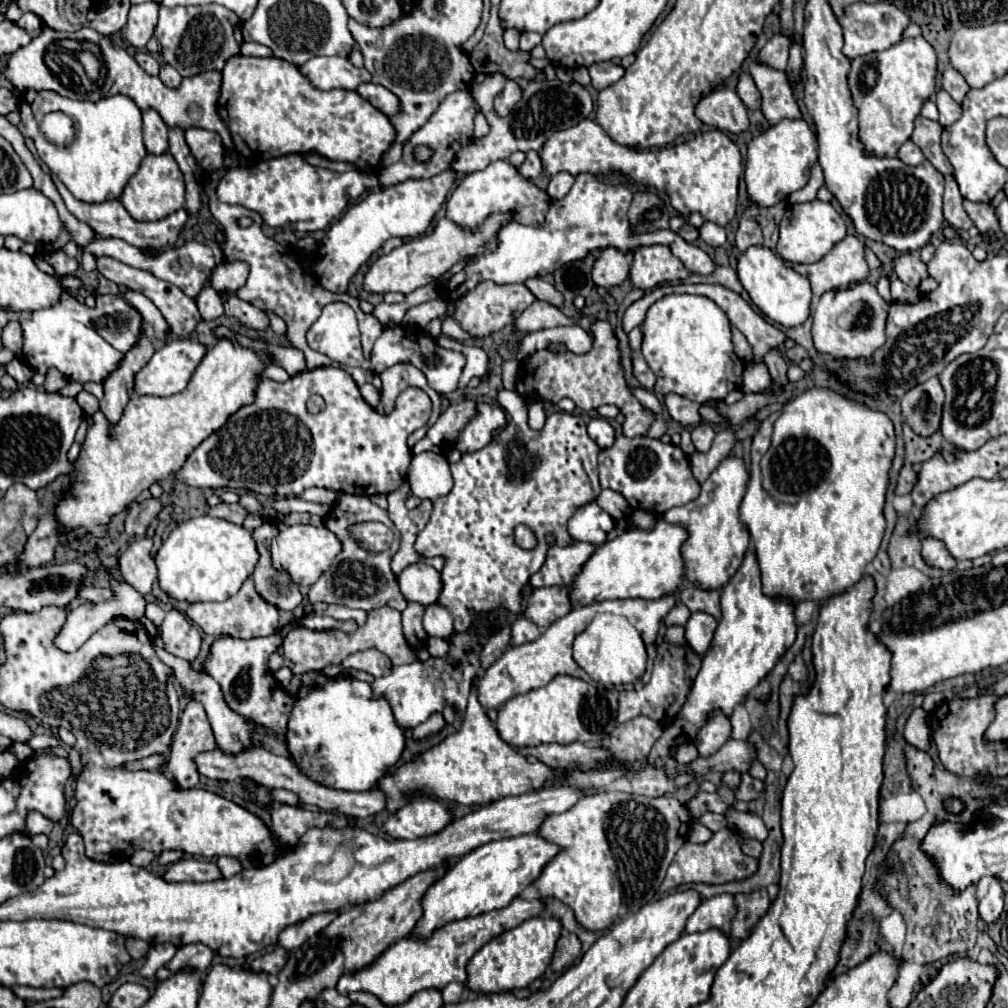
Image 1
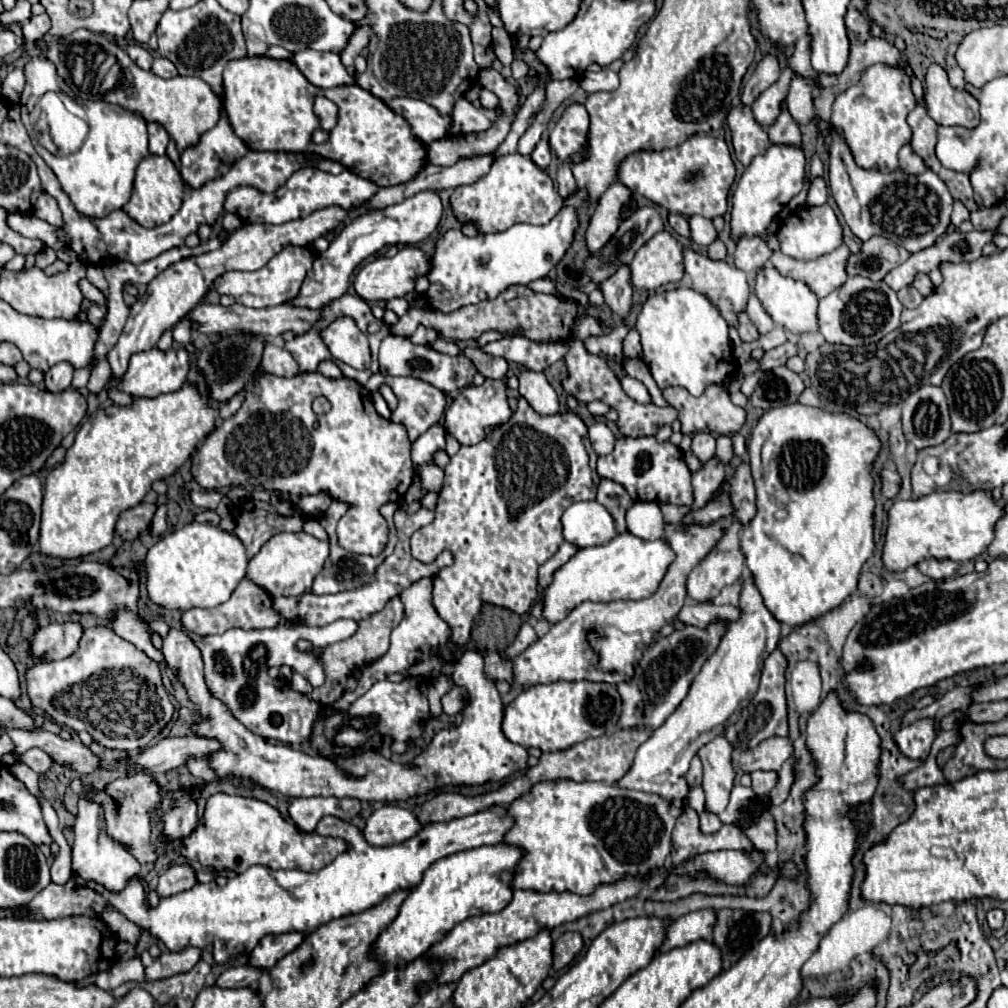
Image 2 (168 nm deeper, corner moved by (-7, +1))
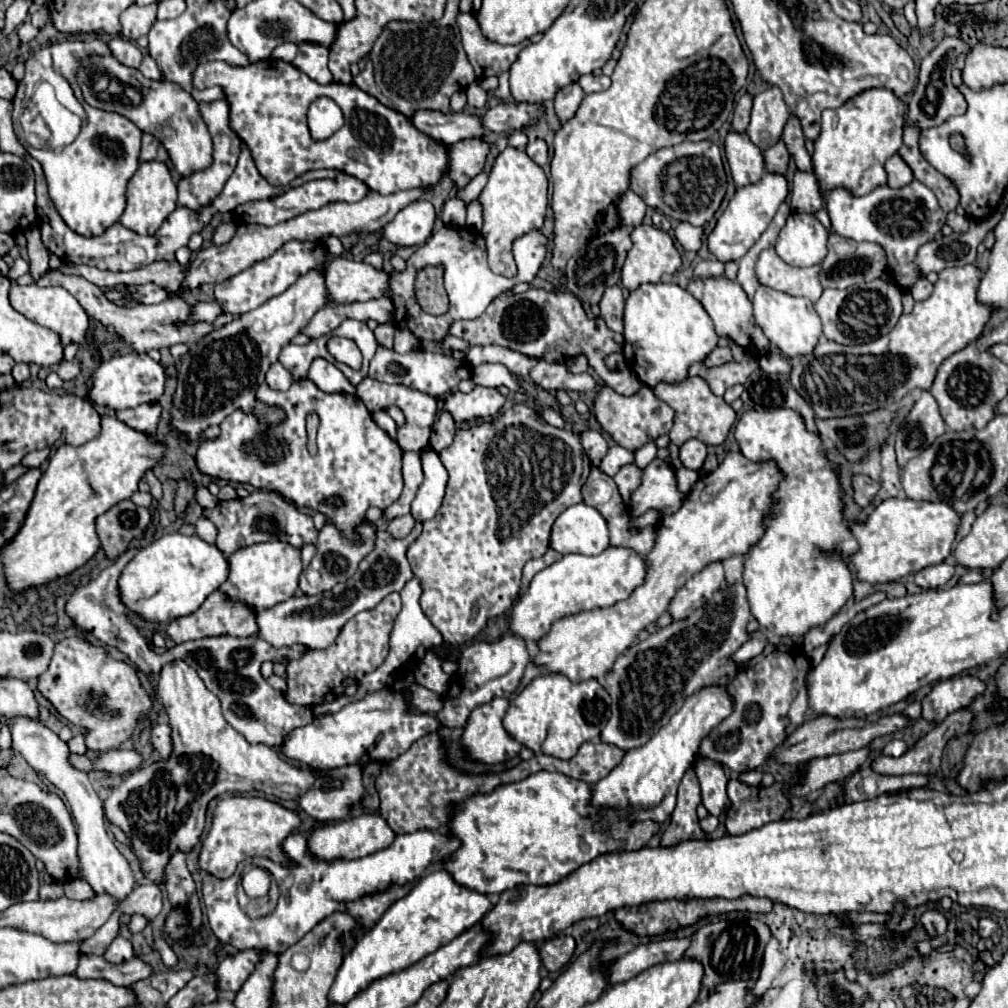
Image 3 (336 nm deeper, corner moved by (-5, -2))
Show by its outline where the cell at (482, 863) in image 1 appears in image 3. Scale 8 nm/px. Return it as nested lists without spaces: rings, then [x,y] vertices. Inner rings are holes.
[[[442,867],[420,877],[420,881],[414,883],[412,891],[400,901],[396,901],[382,915],[382,919],[372,929],[368,929],[358,939],[356,947],[344,957],[344,963],[340,965],[340,971],[334,979],[334,987],[330,989],[330,1001],[348,1003],[370,981],[398,973],[414,965],[428,953],[434,953],[442,945],[450,943],[454,937],[468,931],[492,907],[494,907],[492,901],[488,901],[484,893],[470,891],[468,887],[458,885],[454,877]]]

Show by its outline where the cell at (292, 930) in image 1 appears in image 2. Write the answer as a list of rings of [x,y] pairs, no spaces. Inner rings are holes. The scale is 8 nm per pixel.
[[[290,932],[290,934],[278,934],[278,936],[264,936],[258,946],[250,952],[250,962],[256,968],[270,970],[282,956],[296,950],[302,942],[304,934]]]

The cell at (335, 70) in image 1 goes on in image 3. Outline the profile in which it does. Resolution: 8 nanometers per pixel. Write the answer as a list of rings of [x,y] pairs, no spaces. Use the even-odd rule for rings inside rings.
[[[300,43],[298,55],[292,61],[292,65],[298,67],[302,73],[306,73],[310,79],[314,79],[320,85],[328,85],[334,81],[328,69],[328,49],[316,43]]]

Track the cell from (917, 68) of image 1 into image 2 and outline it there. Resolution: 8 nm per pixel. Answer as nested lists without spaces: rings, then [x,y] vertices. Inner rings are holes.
[[[874,64],[866,68],[860,80],[844,90],[832,106],[830,130],[840,132],[850,148],[854,162],[866,170],[892,172],[898,168],[898,150],[910,142],[912,130],[906,124],[906,116],[914,110],[914,94],[910,90],[910,78],[900,66]]]

